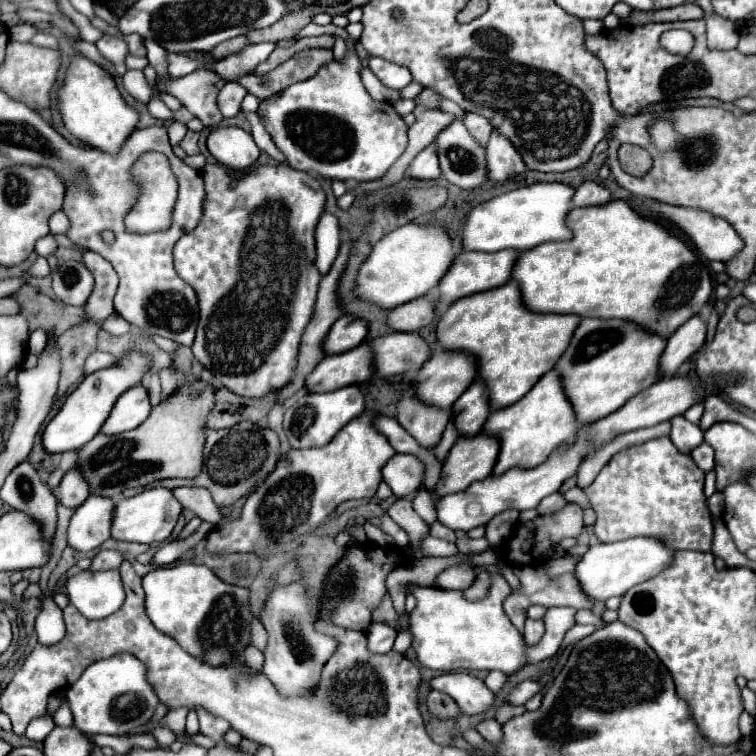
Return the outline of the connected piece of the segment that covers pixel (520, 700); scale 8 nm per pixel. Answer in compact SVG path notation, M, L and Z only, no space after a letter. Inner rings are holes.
M526 680L522 684L518 684L510 696L508 696L508 702L510 704L526 704L534 694L538 694L543 689L542 684L537 681Z

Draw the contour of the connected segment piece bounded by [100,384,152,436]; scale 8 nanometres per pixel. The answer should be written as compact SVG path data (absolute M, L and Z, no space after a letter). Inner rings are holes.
M138 384L136 388L130 388L128 392L124 392L124 396L120 396L120 400L114 404L110 418L106 420L100 432L110 434L110 436L128 432L140 426L148 418L150 410L152 406L150 406L148 390L142 384Z

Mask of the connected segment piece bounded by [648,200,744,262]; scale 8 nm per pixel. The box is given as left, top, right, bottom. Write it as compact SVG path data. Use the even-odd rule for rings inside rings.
M648 200L648 206L664 218L672 220L676 226L680 226L696 244L698 252L708 260L730 262L736 252L744 248L744 240L734 234L732 224L728 224L724 218L716 218L704 210L680 208L652 200Z

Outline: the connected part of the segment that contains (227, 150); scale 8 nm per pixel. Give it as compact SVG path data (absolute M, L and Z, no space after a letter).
M218 126L208 134L206 146L210 154L224 166L232 170L244 170L252 166L260 150L250 132L238 126Z

